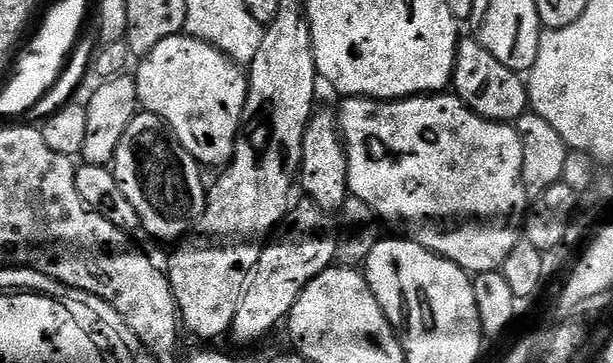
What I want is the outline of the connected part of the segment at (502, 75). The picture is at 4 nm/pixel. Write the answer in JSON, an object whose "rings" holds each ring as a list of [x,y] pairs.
{"rings":[[[475,36],[461,40],[456,47],[456,70],[452,72],[455,96],[462,98],[480,117],[487,121],[514,123],[529,108],[528,86],[521,74],[498,63]]]}

